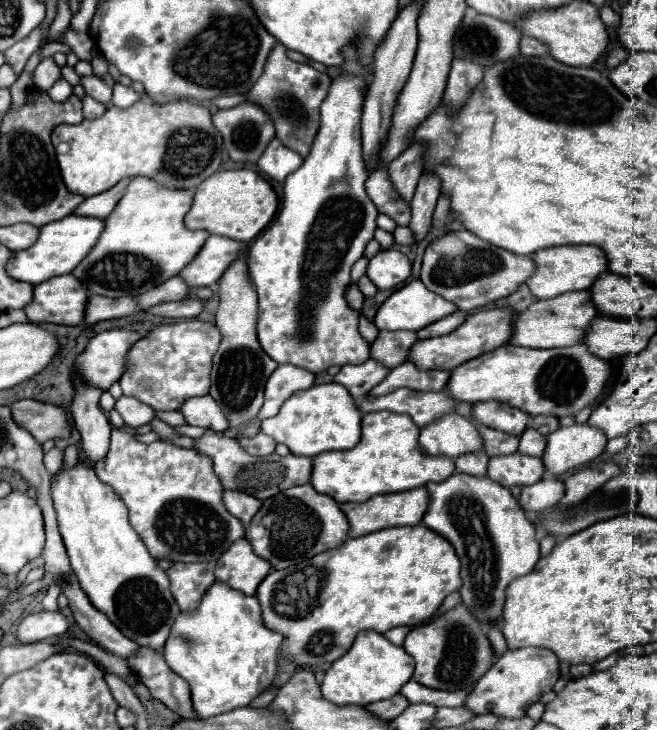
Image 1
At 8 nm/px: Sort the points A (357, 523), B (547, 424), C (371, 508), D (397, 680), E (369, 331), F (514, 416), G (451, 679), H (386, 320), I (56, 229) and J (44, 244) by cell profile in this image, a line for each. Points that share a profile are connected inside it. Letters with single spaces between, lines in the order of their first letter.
A C
B
D
E
F
G
H
I J

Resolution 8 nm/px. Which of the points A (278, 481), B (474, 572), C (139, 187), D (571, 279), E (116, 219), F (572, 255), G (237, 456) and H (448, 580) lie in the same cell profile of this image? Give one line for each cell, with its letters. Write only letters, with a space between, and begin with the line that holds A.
A G
B
C E
D F
H

